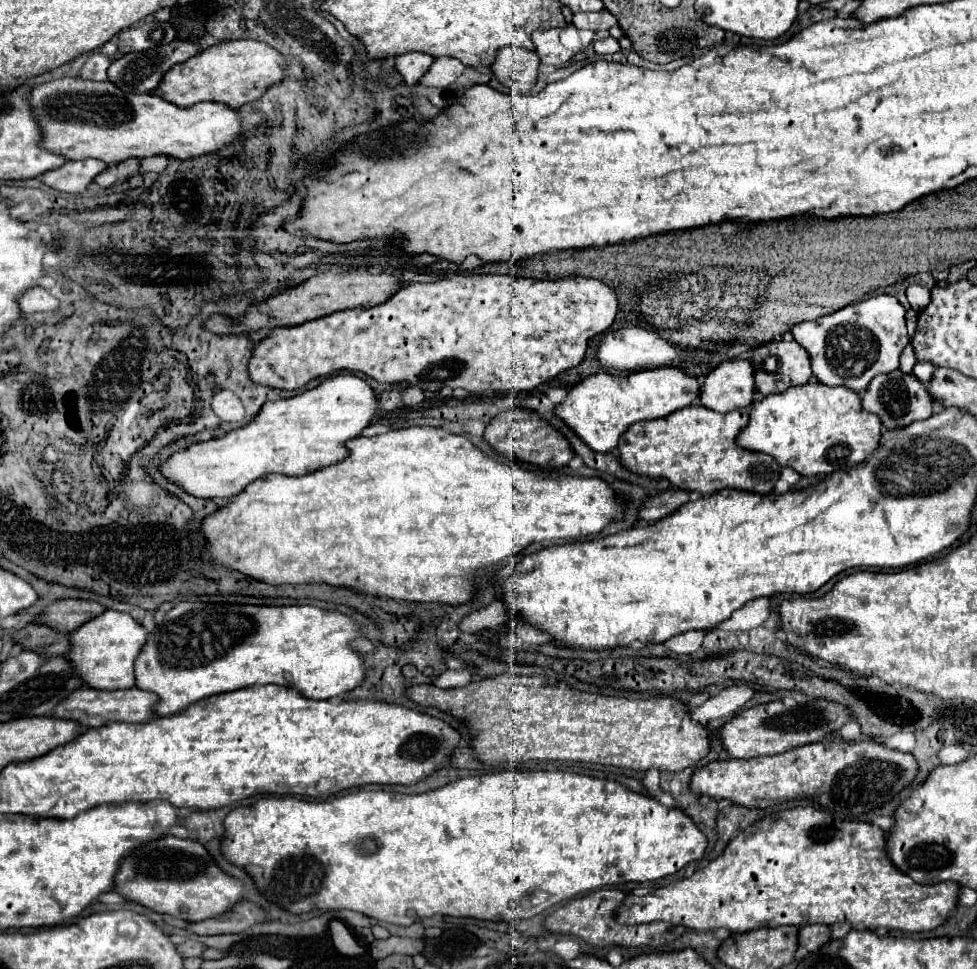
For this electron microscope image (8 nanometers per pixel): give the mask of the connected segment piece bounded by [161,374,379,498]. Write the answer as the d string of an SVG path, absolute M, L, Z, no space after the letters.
M337 374L293 398L265 402L255 420L245 428L175 452L161 466L161 472L199 498L237 496L253 480L271 472L305 476L335 462L343 462L349 456L345 444L361 436L377 414L379 396L367 380L355 374Z

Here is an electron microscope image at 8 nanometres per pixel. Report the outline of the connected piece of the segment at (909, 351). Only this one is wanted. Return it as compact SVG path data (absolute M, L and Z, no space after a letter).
M907 344L905 350L903 350L903 354L901 354L901 366L899 366L899 368L901 368L903 372L911 372L913 366L915 366L915 362L917 362L917 358L915 358L915 354L913 354L913 346Z

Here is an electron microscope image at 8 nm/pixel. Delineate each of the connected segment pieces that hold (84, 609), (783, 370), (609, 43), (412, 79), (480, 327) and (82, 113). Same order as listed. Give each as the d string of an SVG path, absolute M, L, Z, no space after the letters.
M79 598L57 600L49 608L45 608L45 614L37 622L53 626L61 632L73 632L85 622L101 616L101 612L105 610L107 608L103 604L93 600L79 600Z
M791 338L759 346L751 362L755 366L755 386L763 396L781 394L789 386L801 386L813 378L809 352Z
M603 38L603 40L597 40L595 44L593 44L593 48L595 48L595 52L597 54L615 54L615 52L619 52L621 48L619 48L619 42L615 40L615 38Z
M407 52L395 58L395 68L403 76L405 84L413 86L421 80L421 76L429 70L433 62L433 56L423 54L423 52Z
M455 274L455 276L443 278L443 280L433 282L433 284L425 284L425 286L409 284L405 288L401 288L395 296L391 296L385 304L379 304L379 306L369 308L369 310L355 308L355 310L335 312L331 316L305 322L301 326L277 328L277 330L271 332L271 336L261 340L253 348L253 356L249 360L249 374L251 374L251 380L257 382L257 384L265 384L265 386L271 386L271 388L285 388L285 390L303 388L307 382L321 378L321 376L331 376L339 370L363 372L363 374L375 378L379 382L389 382L389 384L407 382L411 386L419 386L421 390L429 390L429 392L437 392L445 386L465 388L467 392L473 392L473 394L485 392L485 390L533 390L539 384L553 380L561 372L579 366L579 362L585 356L589 338L593 338L601 332L605 332L607 328L611 328L615 316L617 316L617 294L605 282L595 280L595 278L571 276L571 278L559 278L559 280L535 280L535 278L513 278L513 276L503 276L503 274L471 274L471 276Z
M51 80L33 88L31 104L43 128L43 146L67 160L97 158L109 166L127 158L159 154L189 160L215 154L241 134L239 112L225 104L199 102L191 108L179 108L157 94L123 92L111 82Z

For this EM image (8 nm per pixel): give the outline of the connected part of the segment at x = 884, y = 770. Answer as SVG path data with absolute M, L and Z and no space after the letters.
M833 738L777 756L709 762L693 774L691 790L695 794L709 794L715 800L727 798L747 808L771 808L779 800L815 796L835 818L871 822L873 818L895 814L897 804L901 804L901 792L913 784L917 772L919 764L909 752L887 748L871 738L857 742Z

